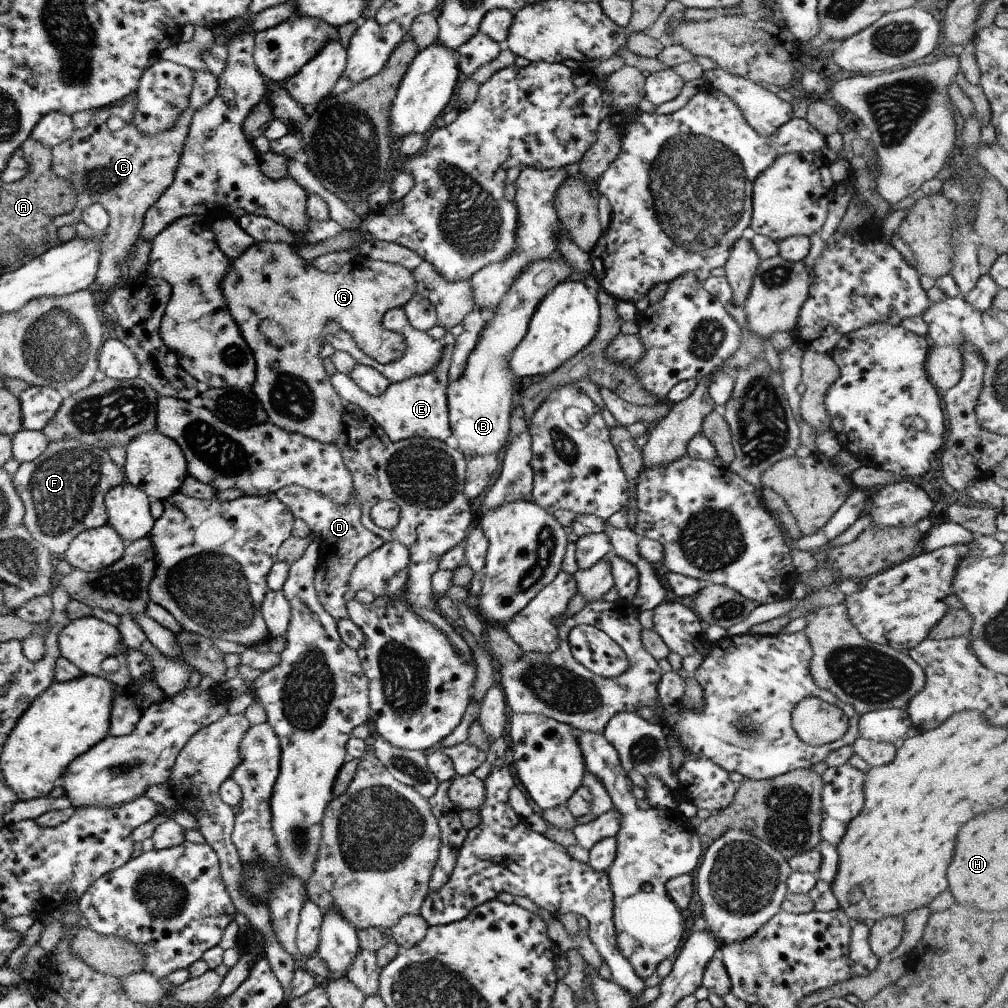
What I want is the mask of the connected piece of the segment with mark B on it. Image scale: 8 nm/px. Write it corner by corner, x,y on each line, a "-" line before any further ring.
560,256
555,259
532,261
508,287
497,305
495,315
483,326
476,346
467,358
462,376
447,384
446,396
449,408
451,434
459,444
459,450
467,458
488,453
498,454
509,441
510,415
517,403
517,380
511,371
511,352
528,332
532,315
542,299
575,271

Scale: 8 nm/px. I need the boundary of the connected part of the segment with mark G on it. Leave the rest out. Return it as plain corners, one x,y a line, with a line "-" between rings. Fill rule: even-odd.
271,240
255,242
242,256
234,259
223,278
221,289
232,318
236,320
242,338
252,351
255,379
249,388
268,420
287,431
328,444
342,436
341,416
347,406
336,394
322,365
320,350
325,340
324,326
329,320
338,321
342,330
351,334
363,353
383,365
397,361
406,350
405,338
400,333
385,329
383,316
390,309
403,307
416,294
412,271
402,265
359,256
338,272
325,273
297,255
294,245

